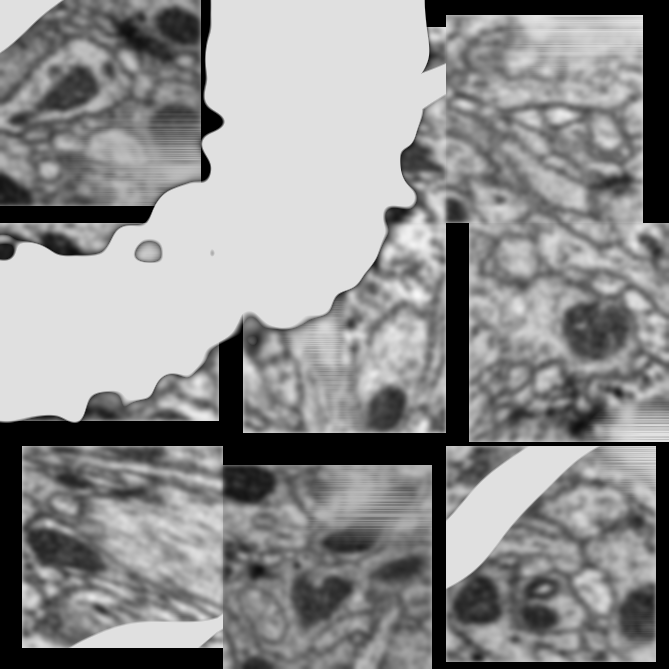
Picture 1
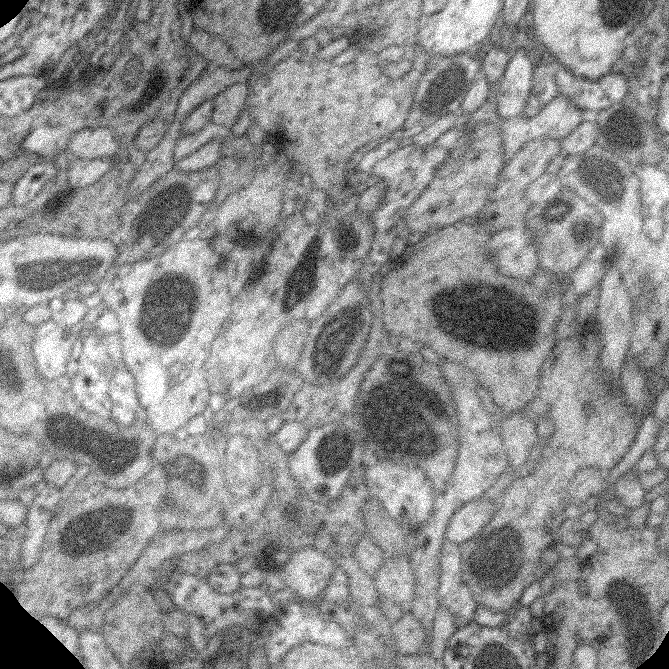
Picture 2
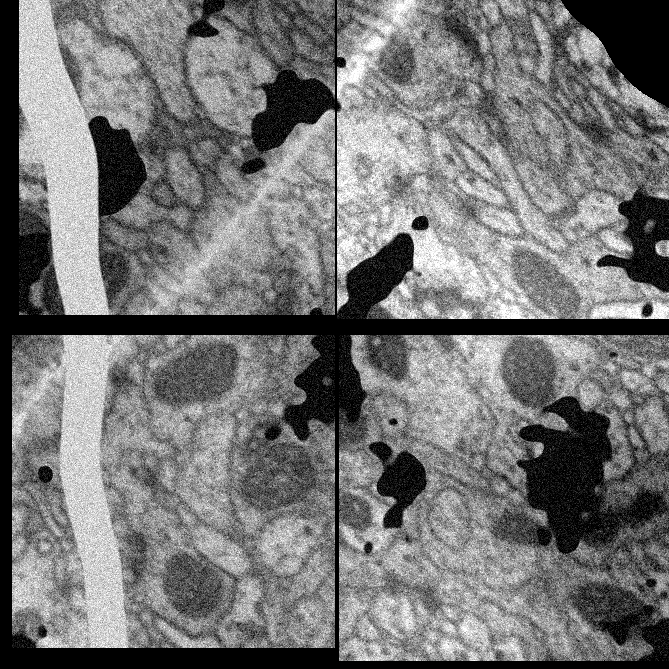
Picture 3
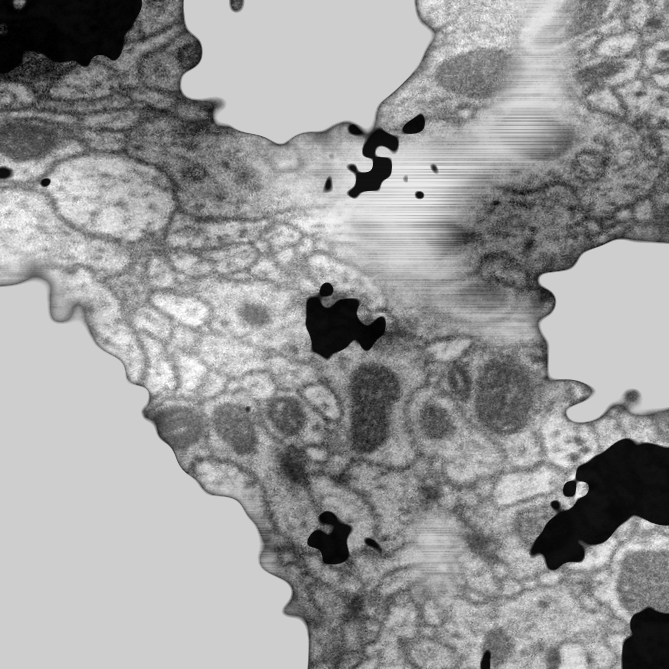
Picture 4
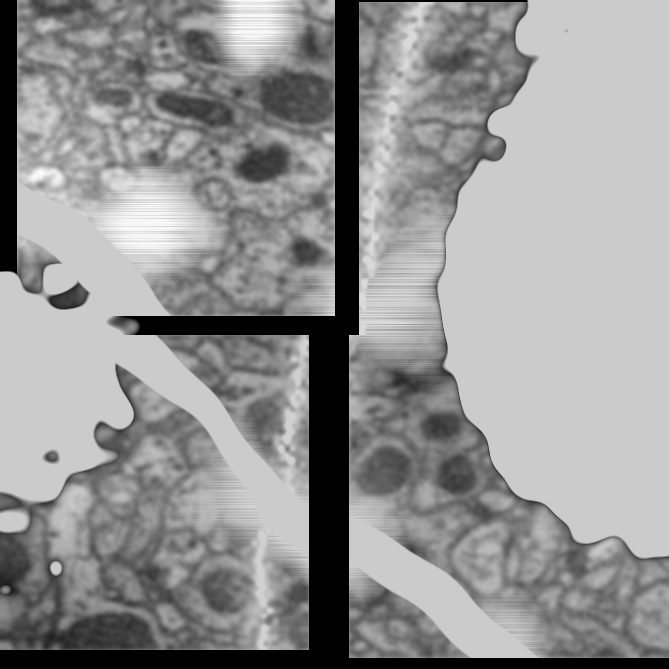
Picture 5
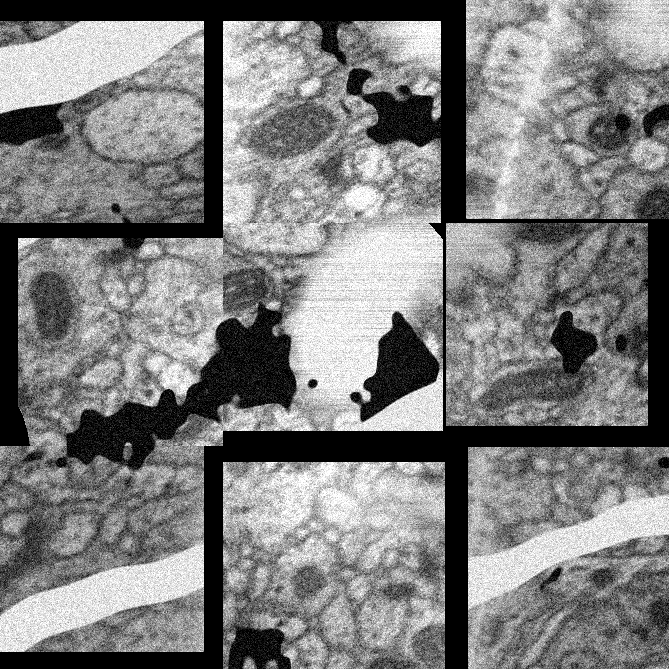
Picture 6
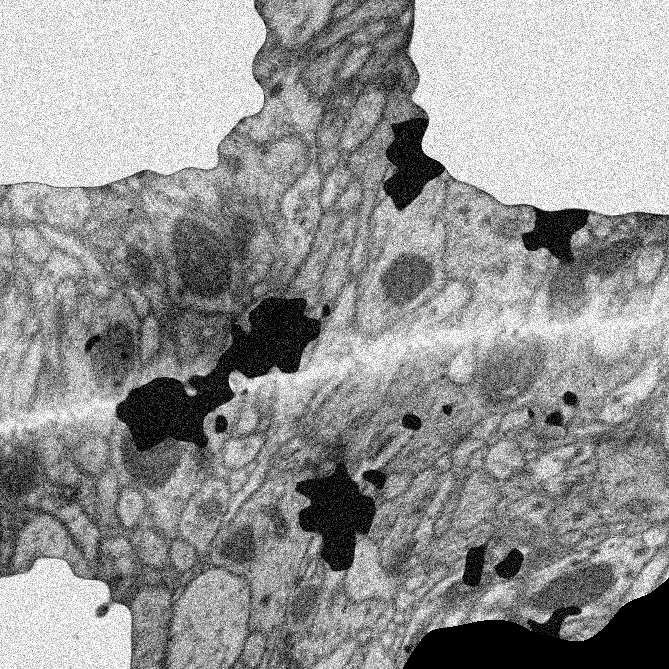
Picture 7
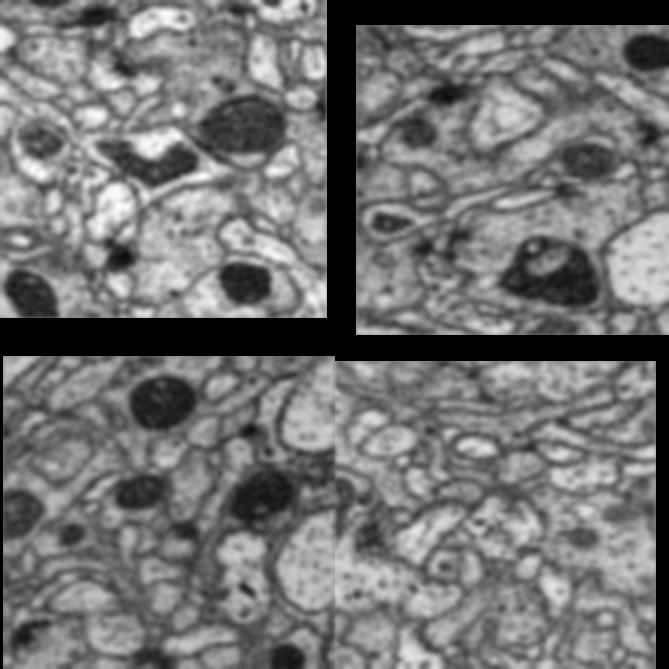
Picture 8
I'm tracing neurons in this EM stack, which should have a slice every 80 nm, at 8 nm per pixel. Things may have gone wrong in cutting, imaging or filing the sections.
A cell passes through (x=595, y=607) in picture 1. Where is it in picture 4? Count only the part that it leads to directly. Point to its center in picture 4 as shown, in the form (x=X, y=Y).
(x=318, y=395)

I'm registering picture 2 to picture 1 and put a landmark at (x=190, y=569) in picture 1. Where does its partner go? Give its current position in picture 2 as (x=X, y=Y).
(x=359, y=118)

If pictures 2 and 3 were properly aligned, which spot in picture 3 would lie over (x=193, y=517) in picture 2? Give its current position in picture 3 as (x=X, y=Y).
(x=504, y=576)

